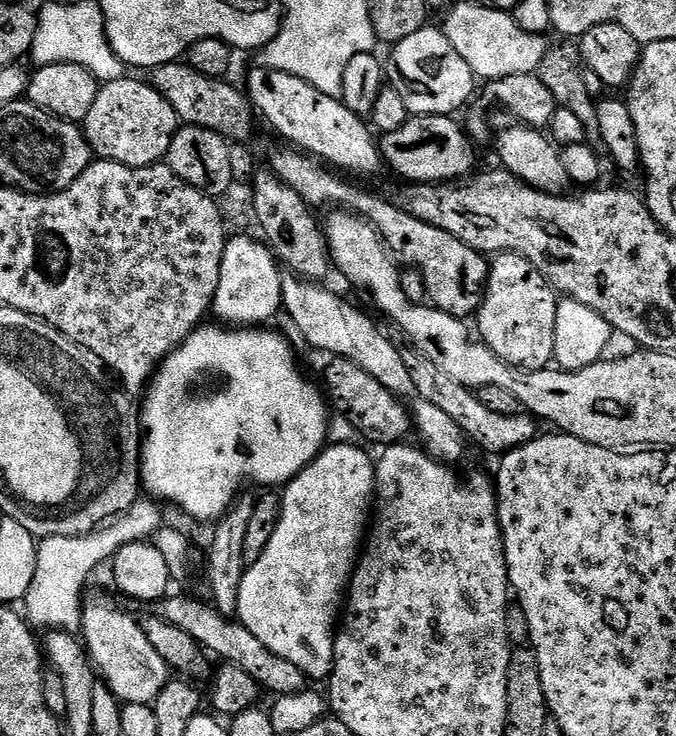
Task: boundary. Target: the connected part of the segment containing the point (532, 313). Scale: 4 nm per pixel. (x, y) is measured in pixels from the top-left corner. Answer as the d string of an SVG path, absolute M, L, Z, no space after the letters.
M506 252L497 255L491 261L488 282L482 292L480 307L474 316L474 321L476 320L474 328L479 339L484 341L487 348L494 350L494 354L498 354L498 358L502 358L502 362L515 368L525 368L528 372L542 370L553 363L558 351L557 303L558 293L548 283L548 279L525 256L520 256L517 252Z

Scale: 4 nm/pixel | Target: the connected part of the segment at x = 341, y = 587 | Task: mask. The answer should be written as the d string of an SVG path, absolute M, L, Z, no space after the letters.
M351 442L333 443L331 446L325 447L324 451L316 459L309 462L294 479L288 481L282 492L282 510L280 511L278 530L274 530L274 538L270 538L270 546L266 546L262 558L258 558L258 562L247 565L242 578L242 586L238 590L238 610L236 611L236 616L239 623L244 624L246 630L250 630L250 634L254 634L254 638L258 638L258 642L262 642L262 646L274 650L274 654L278 654L278 658L286 658L287 661L294 662L294 666L298 666L298 670L302 670L304 675L313 681L327 681L332 674L334 642L336 641L338 621L342 616L342 605L346 600L346 593L352 579L352 573L356 571L358 557L366 540L366 529L370 524L370 513L374 508L376 466L373 457L368 457L362 449L355 448L356 446L355 443Z

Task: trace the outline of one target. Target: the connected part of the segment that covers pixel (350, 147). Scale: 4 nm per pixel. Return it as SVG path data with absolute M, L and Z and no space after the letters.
M256 66L249 74L246 95L253 109L268 119L269 126L278 135L285 136L289 145L317 161L345 173L353 172L356 176L372 176L382 168L373 129L361 116L354 114L354 110L347 108L343 99L322 94L322 90L310 86L310 82L302 78L294 78L294 74L263 66Z

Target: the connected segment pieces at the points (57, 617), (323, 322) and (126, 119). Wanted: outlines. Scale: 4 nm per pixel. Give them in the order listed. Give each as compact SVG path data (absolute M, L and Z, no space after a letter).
M141 498L115 520L86 535L43 537L37 543L34 579L24 599L24 614L29 625L36 630L44 628L79 635L83 629L81 596L88 578L98 566L111 561L122 546L143 543L163 527L159 506L155 499Z
M291 274L285 275L280 281L283 311L294 318L309 349L317 348L320 352L329 352L329 357L354 362L354 366L366 370L374 382L382 382L382 386L396 396L415 397L414 382L410 382L406 362L402 362L402 354L396 349L395 343L391 339L388 341L387 334L366 313L359 312L354 305L347 304L342 297L335 296L324 287L328 286Z
M125 78L101 87L82 127L88 145L99 159L131 168L148 168L167 157L178 121L174 106L151 83Z

